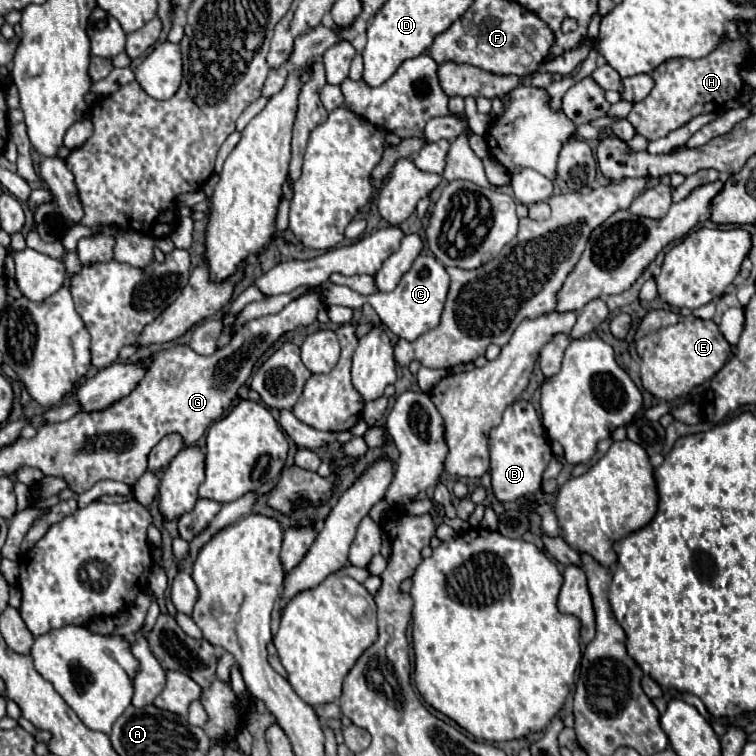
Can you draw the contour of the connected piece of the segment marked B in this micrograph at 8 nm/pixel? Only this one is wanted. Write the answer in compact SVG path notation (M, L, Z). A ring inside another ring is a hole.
M515 401L503 413L503 421L489 433L491 453L491 485L499 501L517 501L533 497L541 489L541 477L553 453L541 419L529 401Z

